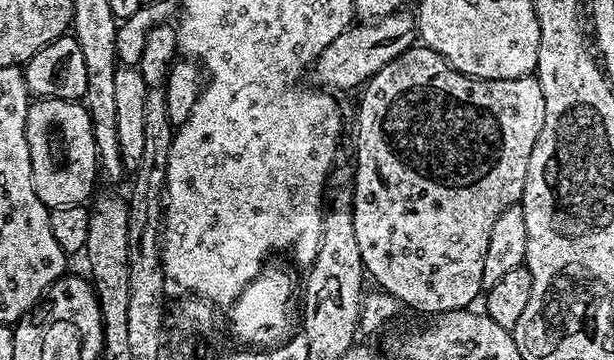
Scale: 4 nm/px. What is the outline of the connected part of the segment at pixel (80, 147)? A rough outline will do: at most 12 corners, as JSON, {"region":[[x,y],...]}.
{"region":[[34,99],[27,146],[35,194],[52,210],[98,183],[84,103]]}

